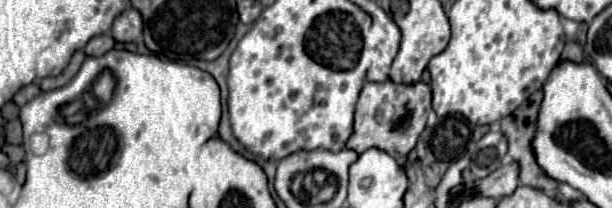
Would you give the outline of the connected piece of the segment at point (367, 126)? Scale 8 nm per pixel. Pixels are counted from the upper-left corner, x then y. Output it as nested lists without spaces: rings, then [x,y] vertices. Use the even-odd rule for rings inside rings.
[[[392,81],[364,83],[354,113],[354,133],[348,139],[346,147],[356,151],[358,155],[370,147],[376,147],[380,151],[386,151],[388,155],[394,155],[398,161],[404,161],[406,155],[416,147],[416,141],[426,127],[426,117],[430,109],[432,109],[432,91],[424,83],[410,85],[410,91],[408,85],[398,85]]]

